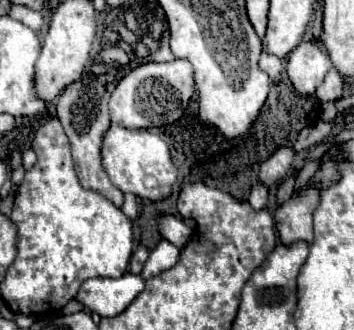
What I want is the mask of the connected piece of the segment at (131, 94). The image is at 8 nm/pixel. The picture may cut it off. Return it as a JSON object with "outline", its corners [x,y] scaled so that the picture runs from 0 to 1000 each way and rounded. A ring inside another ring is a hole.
{"outline":[[[492,182],[463,194],[407,194],[356,224],[322,285],[311,291],[316,370],[350,388],[429,388],[497,370],[548,285],[542,200],[531,182]]]}

